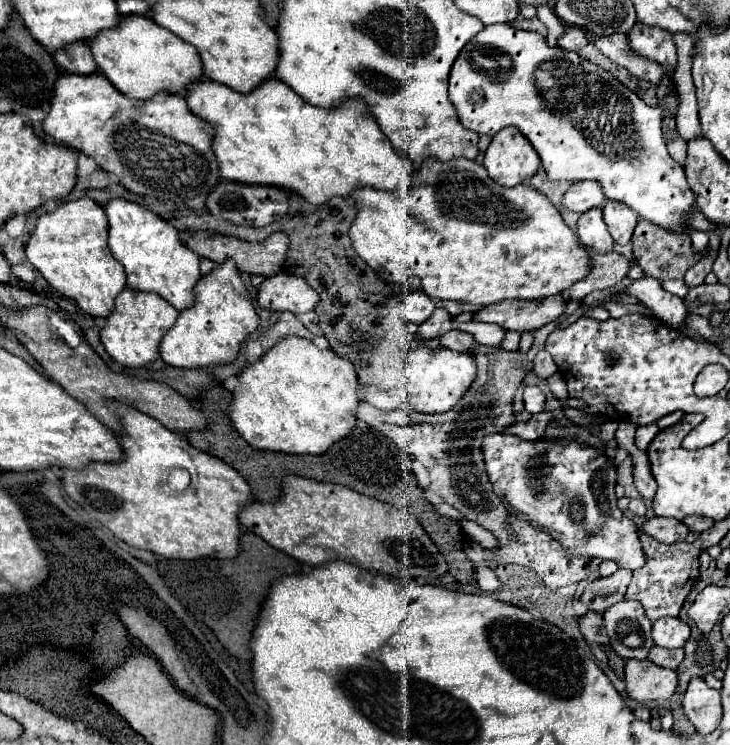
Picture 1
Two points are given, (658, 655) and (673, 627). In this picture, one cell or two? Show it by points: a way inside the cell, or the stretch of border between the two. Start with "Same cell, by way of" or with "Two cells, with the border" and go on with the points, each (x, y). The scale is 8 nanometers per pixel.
Two cells, with the border (655, 645), (661, 646), (661, 648), (668, 649), (684, 649)

